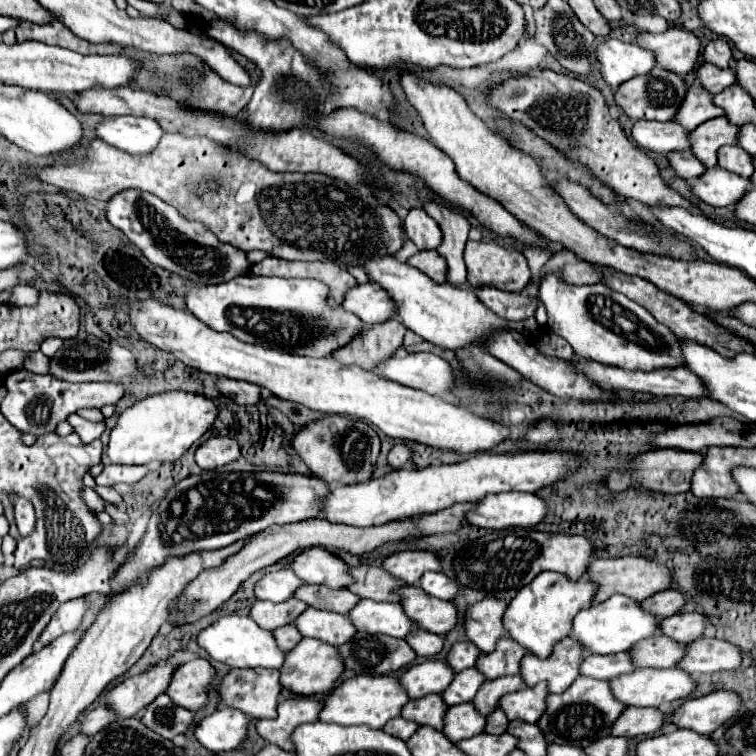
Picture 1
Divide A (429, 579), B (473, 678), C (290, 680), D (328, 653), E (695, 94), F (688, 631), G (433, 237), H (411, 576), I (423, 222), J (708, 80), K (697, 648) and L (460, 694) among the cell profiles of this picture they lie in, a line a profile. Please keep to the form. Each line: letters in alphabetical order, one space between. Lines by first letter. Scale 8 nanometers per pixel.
A
B L
C D
E
F
G I
H
J
K

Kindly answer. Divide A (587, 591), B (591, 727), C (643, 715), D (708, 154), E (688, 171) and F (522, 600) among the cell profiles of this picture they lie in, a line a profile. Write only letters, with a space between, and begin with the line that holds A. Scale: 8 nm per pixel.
A F
B
C
D
E

